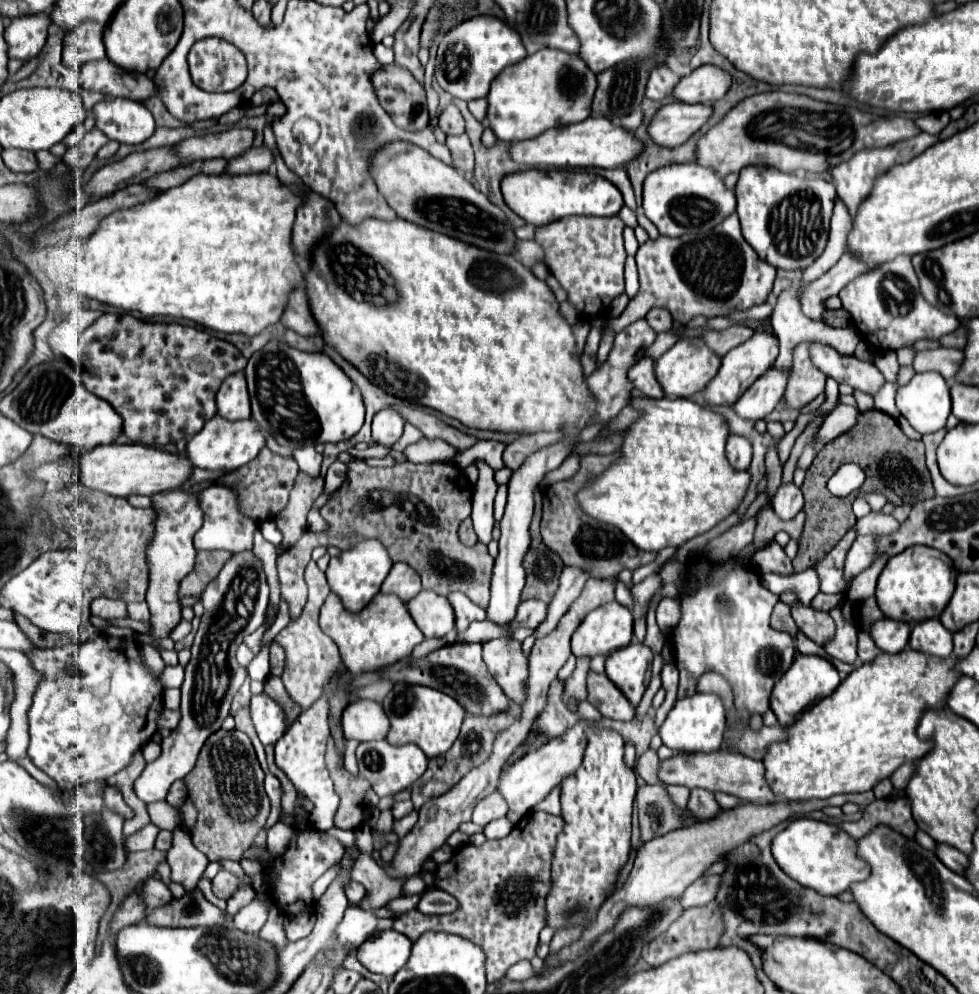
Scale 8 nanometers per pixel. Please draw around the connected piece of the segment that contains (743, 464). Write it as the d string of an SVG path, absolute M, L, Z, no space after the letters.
M728 436L726 458L734 470L746 470L752 460L752 446L742 436Z

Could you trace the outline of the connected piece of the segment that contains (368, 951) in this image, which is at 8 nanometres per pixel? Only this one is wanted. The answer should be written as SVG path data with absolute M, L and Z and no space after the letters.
M382 930L362 944L358 950L358 960L370 972L392 978L408 962L410 948L412 942L404 934L396 930Z

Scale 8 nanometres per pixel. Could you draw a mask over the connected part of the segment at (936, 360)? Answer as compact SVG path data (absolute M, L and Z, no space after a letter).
M936 348L936 350L924 350L924 352L916 352L914 356L914 362L912 362L912 368L916 372L940 372L944 376L944 380L948 384L952 384L952 376L956 374L956 370L960 368L962 364L962 350L956 350L956 348Z

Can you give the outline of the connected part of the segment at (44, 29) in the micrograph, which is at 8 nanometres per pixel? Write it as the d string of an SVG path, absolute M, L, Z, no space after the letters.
M22 16L10 20L4 30L8 42L8 56L18 60L32 60L40 54L48 36L48 20L44 16Z

